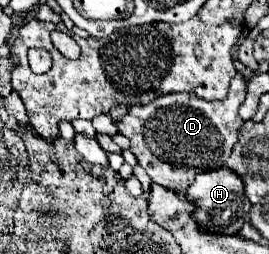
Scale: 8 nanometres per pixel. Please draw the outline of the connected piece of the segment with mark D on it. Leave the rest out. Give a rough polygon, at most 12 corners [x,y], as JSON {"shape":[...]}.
{"shape":[[246,81],[170,93],[116,125],[152,183],[182,195],[220,169]]}

